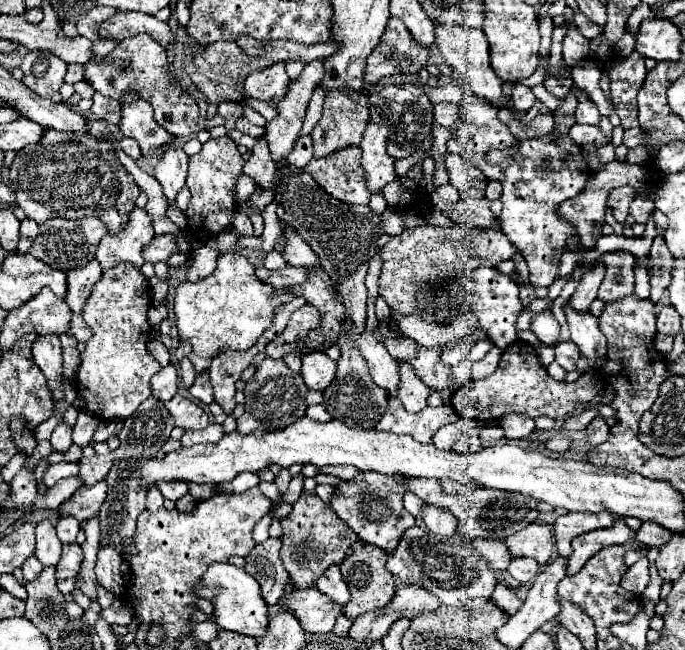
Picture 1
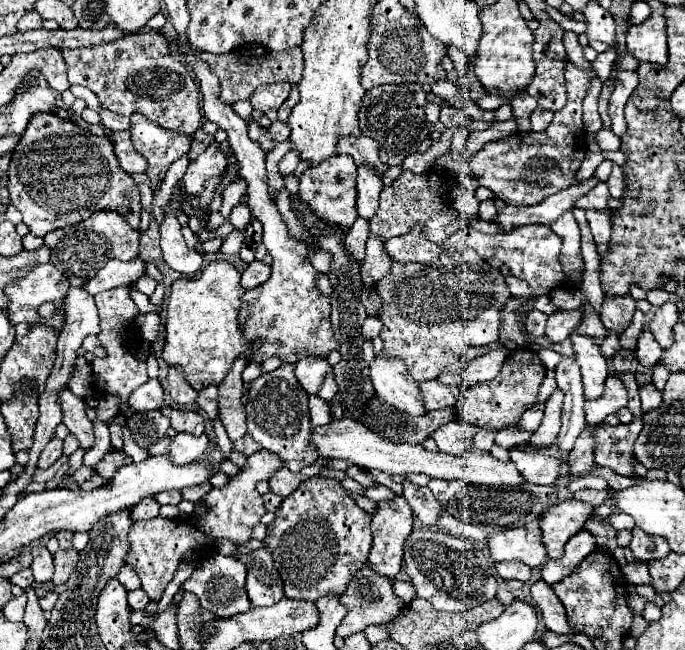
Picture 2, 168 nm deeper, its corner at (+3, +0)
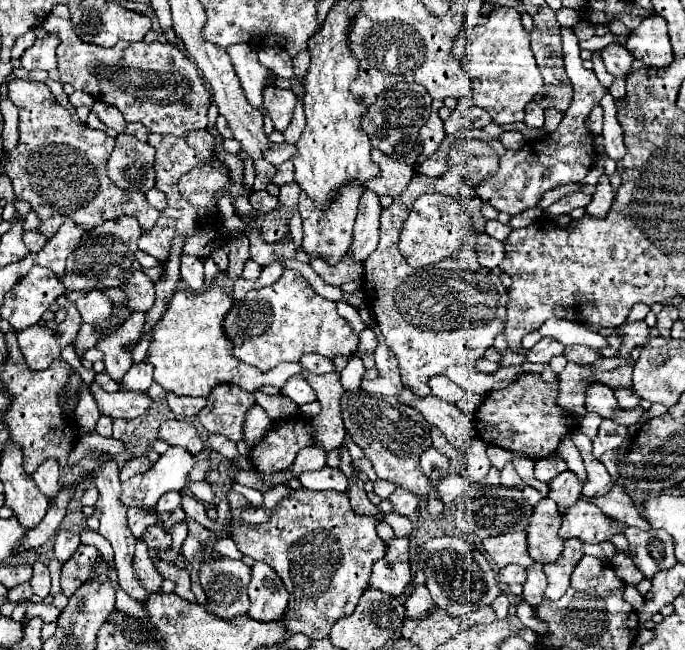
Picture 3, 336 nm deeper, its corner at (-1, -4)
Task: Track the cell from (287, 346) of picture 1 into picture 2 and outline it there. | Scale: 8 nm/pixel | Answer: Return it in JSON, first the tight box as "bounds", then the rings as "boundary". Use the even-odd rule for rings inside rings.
{"bounds":[242,362,261,384],"boundary":[[[249,362],[242,372],[243,382],[249,384],[261,374],[261,364],[259,364],[259,362]]]}

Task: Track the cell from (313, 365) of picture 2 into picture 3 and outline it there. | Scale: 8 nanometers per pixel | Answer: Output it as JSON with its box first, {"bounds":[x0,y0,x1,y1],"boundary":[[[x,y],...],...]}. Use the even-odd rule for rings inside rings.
{"bounds":[281,374,317,404],"boundary":[[[295,374],[295,376],[291,376],[289,380],[287,380],[287,384],[283,386],[283,390],[281,390],[281,394],[285,394],[285,396],[289,396],[295,404],[307,404],[307,402],[311,402],[311,400],[317,400],[317,392],[307,384],[307,380],[305,380],[305,376],[303,374]]]}

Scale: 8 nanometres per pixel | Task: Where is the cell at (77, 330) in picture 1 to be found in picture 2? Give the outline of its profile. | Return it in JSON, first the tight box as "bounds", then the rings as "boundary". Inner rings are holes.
{"bounds":[83,336,105,356],"boundary":[[[89,336],[89,338],[83,342],[83,350],[91,352],[91,354],[95,354],[95,356],[103,356],[103,354],[105,354],[105,350],[103,350],[103,346],[101,346],[101,342],[99,342],[97,336]]]}

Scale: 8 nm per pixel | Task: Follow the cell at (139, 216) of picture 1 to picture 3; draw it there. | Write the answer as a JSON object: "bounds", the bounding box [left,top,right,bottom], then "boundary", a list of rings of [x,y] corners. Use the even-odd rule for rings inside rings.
{"bounds":[75,290,113,324],"boundary":[[[91,290],[75,302],[83,322],[89,322],[89,324],[105,322],[111,316],[111,304],[113,302],[109,300],[107,290]]]}

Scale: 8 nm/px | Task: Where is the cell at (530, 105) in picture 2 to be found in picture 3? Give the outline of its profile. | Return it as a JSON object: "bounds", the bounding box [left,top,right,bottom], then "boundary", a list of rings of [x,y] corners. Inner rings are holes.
{"bounds":[525,100,543,128],"boundary":[[[533,100],[525,106],[525,120],[529,128],[541,128],[543,126],[543,108],[539,108]]]}

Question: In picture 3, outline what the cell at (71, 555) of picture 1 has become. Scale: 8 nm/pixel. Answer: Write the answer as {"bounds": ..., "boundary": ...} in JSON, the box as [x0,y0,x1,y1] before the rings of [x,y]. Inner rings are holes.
{"bounds":[61,544,99,596],"boundary":[[[81,544],[77,552],[61,568],[61,590],[65,596],[71,596],[87,578],[91,578],[91,568],[99,558],[97,548]]]}

